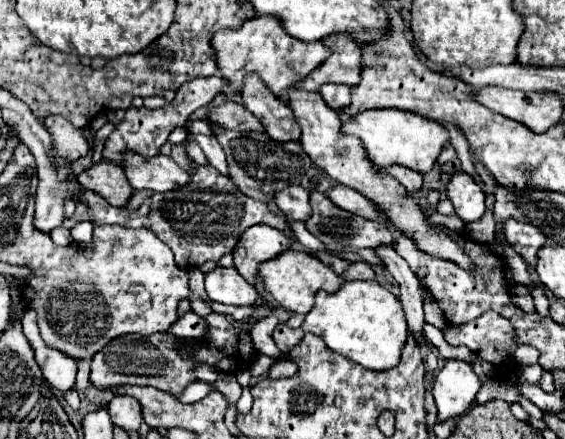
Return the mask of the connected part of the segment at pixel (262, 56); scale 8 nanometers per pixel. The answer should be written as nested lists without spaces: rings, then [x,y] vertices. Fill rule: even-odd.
[[[255,17],[243,23],[241,29],[223,29],[211,35],[211,45],[215,51],[217,67],[221,77],[229,83],[229,87],[235,93],[241,93],[243,79],[251,73],[257,73],[265,87],[275,95],[281,97],[291,85],[303,81],[313,69],[317,69],[331,53],[329,47],[325,47],[321,41],[315,43],[303,43],[295,37],[287,35],[281,21],[275,17]]]

